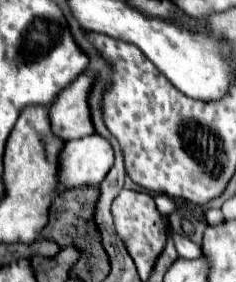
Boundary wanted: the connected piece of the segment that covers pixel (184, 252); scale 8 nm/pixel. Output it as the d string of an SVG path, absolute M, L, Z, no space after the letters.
M173 235L173 241L175 241L177 253L181 259L199 259L201 257L201 249L193 241L183 239L181 235Z

